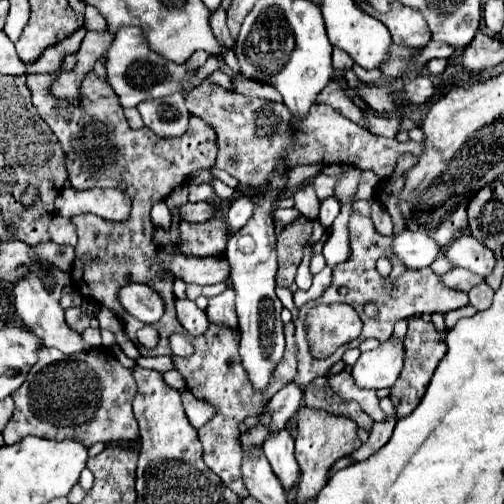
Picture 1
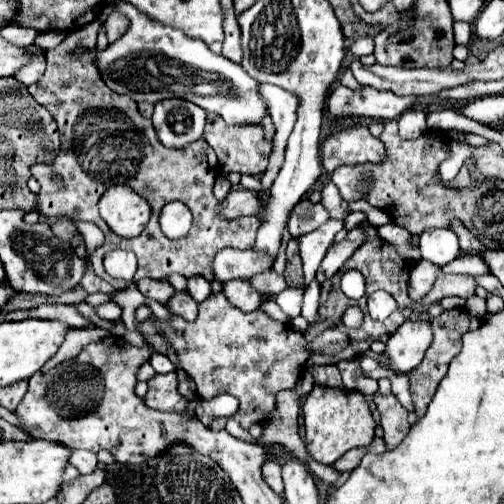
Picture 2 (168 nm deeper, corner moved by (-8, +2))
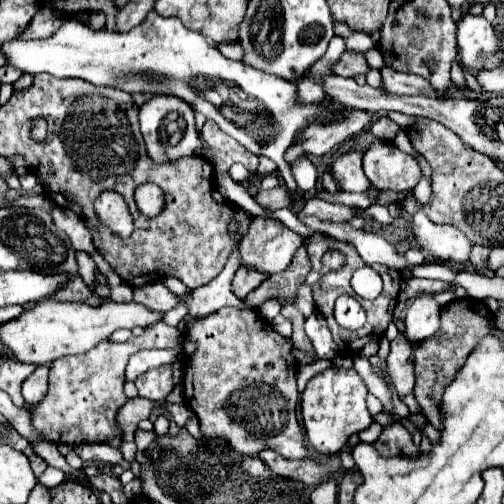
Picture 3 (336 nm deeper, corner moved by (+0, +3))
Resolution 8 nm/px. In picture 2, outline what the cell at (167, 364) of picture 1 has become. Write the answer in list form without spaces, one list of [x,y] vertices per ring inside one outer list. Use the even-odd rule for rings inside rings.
[[[154,352],[154,354],[150,356],[150,364],[154,366],[156,372],[162,372],[162,374],[164,374],[164,372],[172,372],[172,370],[176,370],[174,364],[172,364],[164,354],[158,354],[158,352]]]

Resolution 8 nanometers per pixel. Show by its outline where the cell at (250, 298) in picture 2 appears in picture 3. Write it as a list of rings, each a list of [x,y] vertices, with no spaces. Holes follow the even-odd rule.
[[[240,267],[232,279],[232,293],[238,297],[238,299],[244,299],[250,291],[254,291],[262,281],[266,279],[264,273],[252,269],[252,267]]]

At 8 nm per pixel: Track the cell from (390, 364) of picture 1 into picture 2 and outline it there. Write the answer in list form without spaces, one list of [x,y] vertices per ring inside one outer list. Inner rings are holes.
[[[406,320],[386,342],[386,356],[400,372],[412,372],[432,344],[430,320]]]

